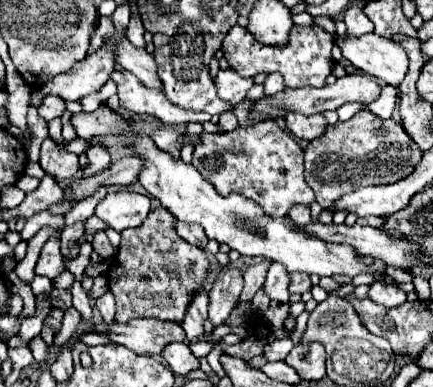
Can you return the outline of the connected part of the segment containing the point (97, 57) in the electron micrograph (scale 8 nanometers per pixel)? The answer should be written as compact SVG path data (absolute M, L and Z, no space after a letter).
M106 41L98 51L88 55L84 61L78 61L68 73L62 73L52 81L46 81L40 87L40 93L30 97L30 103L38 107L42 97L48 93L54 93L68 101L78 101L80 97L98 91L114 73L114 65L116 41Z

